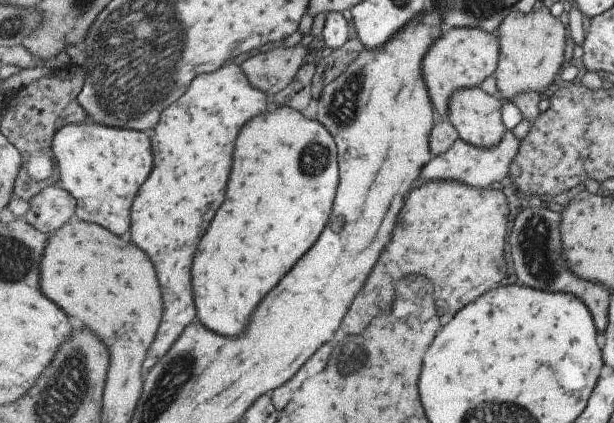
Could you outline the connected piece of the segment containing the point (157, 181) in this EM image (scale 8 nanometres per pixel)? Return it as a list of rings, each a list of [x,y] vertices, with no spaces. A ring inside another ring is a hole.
[[[231,62],[215,73],[195,79],[181,97],[181,103],[173,103],[161,117],[153,137],[153,175],[141,189],[141,195],[137,195],[131,227],[133,241],[149,253],[153,263],[159,263],[159,279],[161,287],[165,287],[165,321],[145,359],[145,377],[173,347],[187,325],[197,319],[191,283],[193,257],[215,213],[227,199],[225,193],[239,131],[265,109],[265,91],[253,87],[244,68]]]

